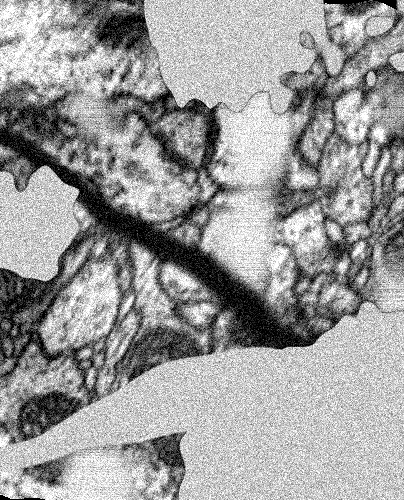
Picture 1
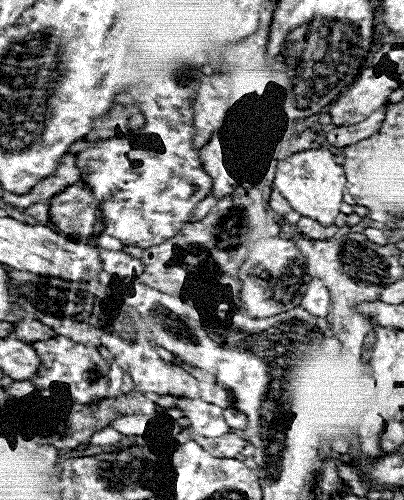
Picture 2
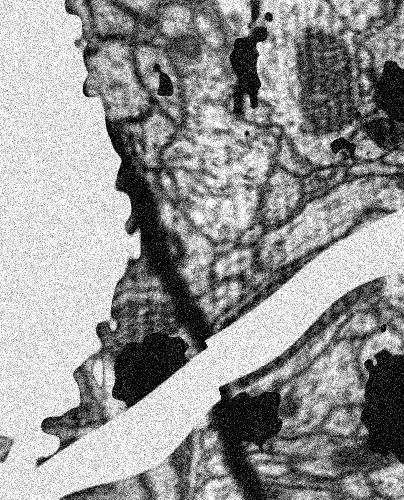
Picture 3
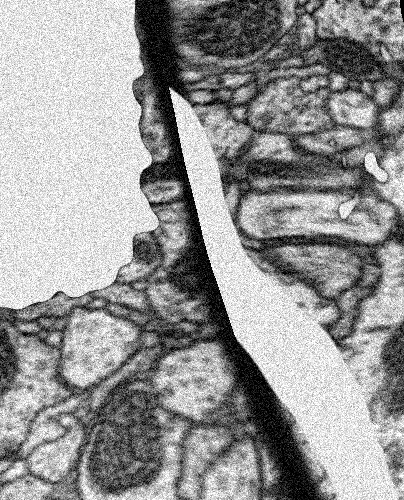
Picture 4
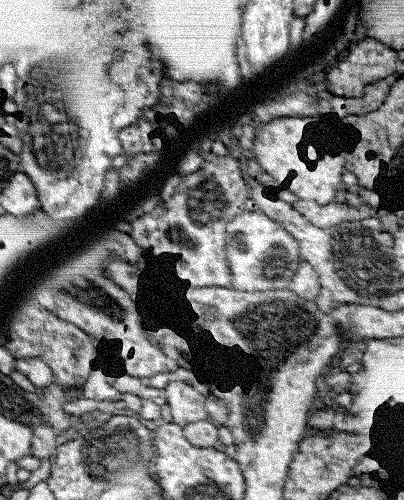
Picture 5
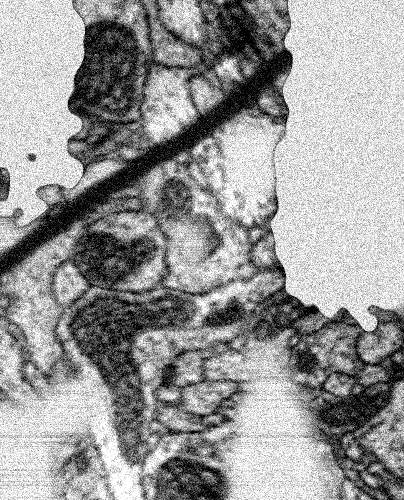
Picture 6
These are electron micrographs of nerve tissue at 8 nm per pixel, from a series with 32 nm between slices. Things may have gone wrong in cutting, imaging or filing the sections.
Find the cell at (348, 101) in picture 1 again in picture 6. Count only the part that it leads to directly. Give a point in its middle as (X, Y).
(378, 341)

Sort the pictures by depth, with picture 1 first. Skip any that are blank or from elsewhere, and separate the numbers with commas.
1, 4, 5, 3, 2, 6

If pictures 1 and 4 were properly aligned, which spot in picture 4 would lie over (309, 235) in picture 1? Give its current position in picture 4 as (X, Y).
(221, 131)

